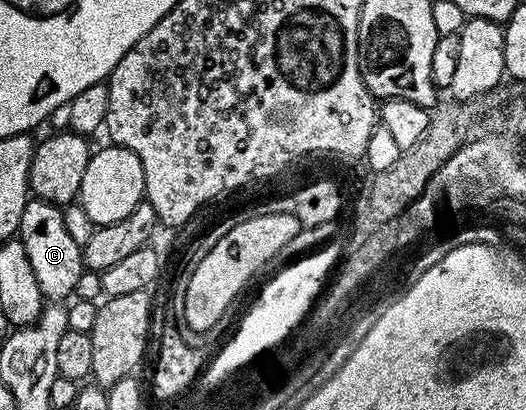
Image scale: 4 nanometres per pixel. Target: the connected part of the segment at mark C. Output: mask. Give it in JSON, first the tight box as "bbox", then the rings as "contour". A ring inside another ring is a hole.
{"bbox":[18,198,86,300],"contour":[[[29,198],[26,209],[22,209],[18,238],[26,249],[26,255],[30,257],[34,277],[38,277],[38,285],[42,289],[45,300],[67,300],[75,292],[79,278],[82,277],[86,268],[82,247],[74,241],[73,237],[70,237],[70,232],[66,229],[63,210],[57,204],[45,199]]]}

